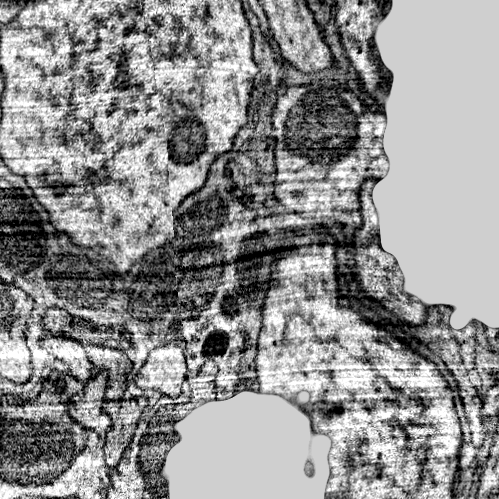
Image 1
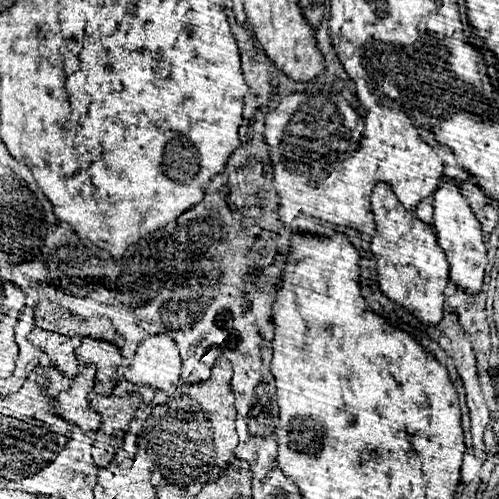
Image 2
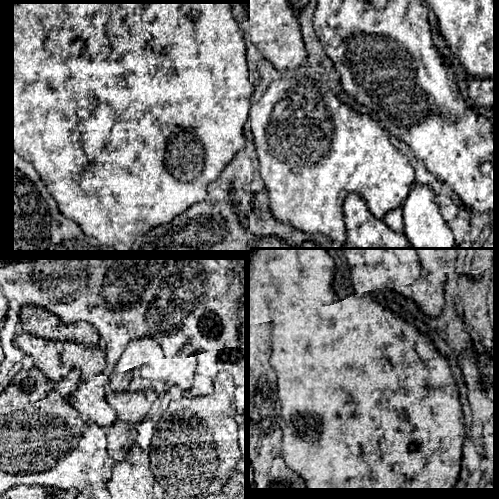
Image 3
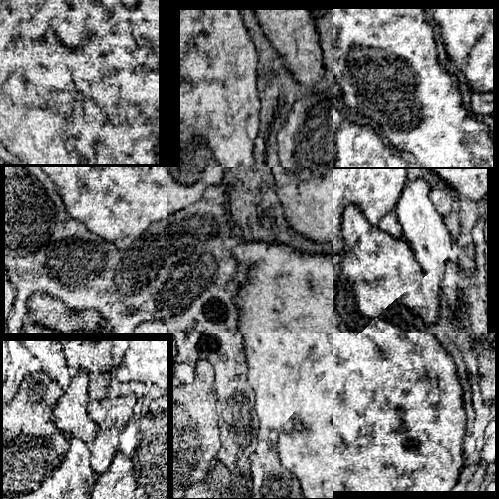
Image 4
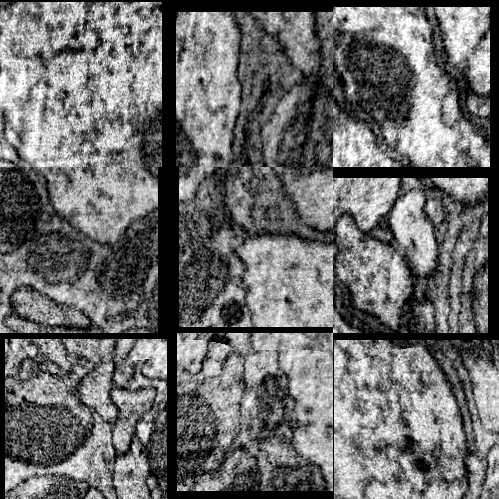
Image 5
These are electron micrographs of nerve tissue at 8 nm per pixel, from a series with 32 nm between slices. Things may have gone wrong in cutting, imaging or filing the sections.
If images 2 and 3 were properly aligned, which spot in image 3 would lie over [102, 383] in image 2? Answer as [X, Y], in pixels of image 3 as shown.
[118, 379]

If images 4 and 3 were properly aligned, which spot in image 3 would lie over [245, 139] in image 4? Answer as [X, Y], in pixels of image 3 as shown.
[235, 121]

